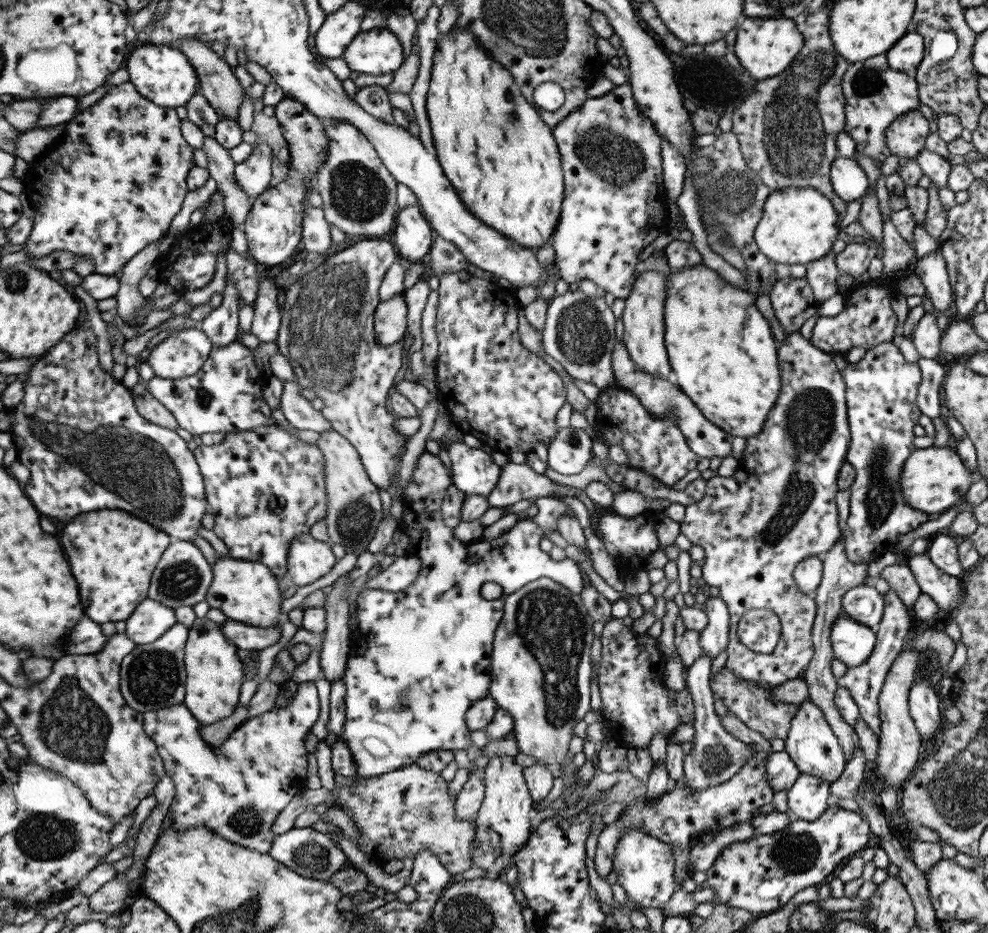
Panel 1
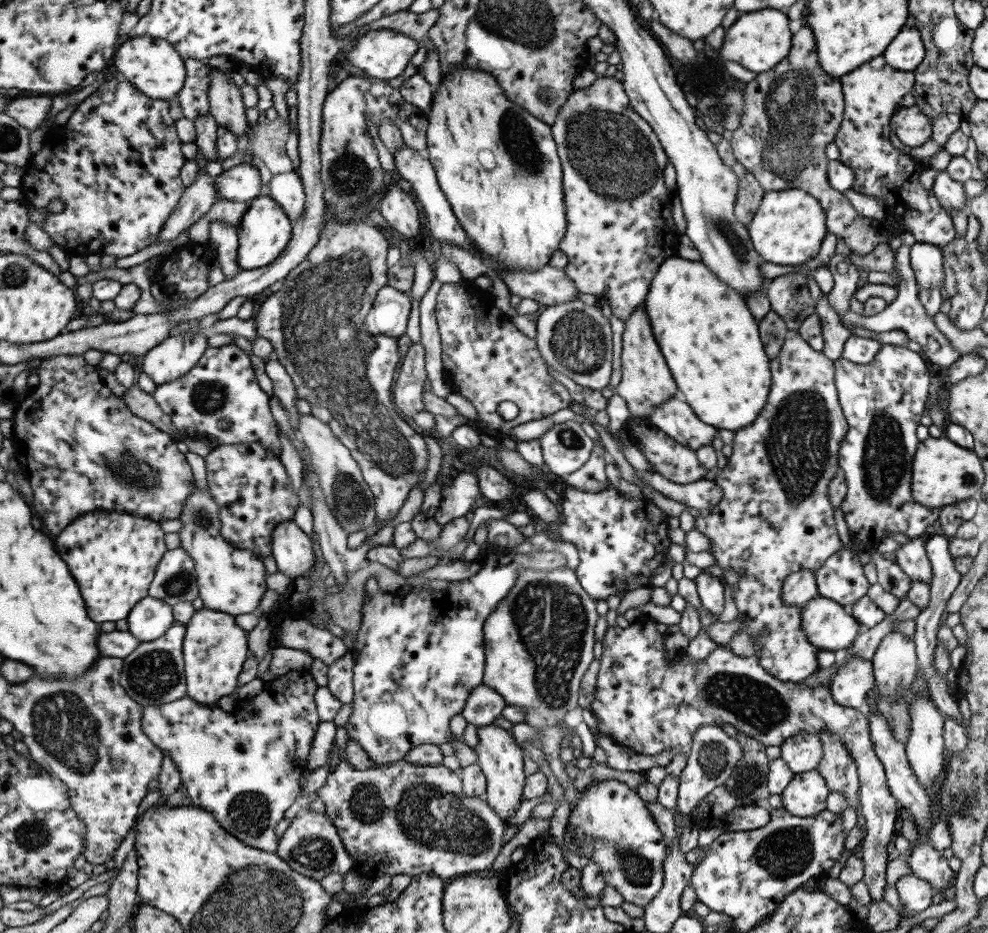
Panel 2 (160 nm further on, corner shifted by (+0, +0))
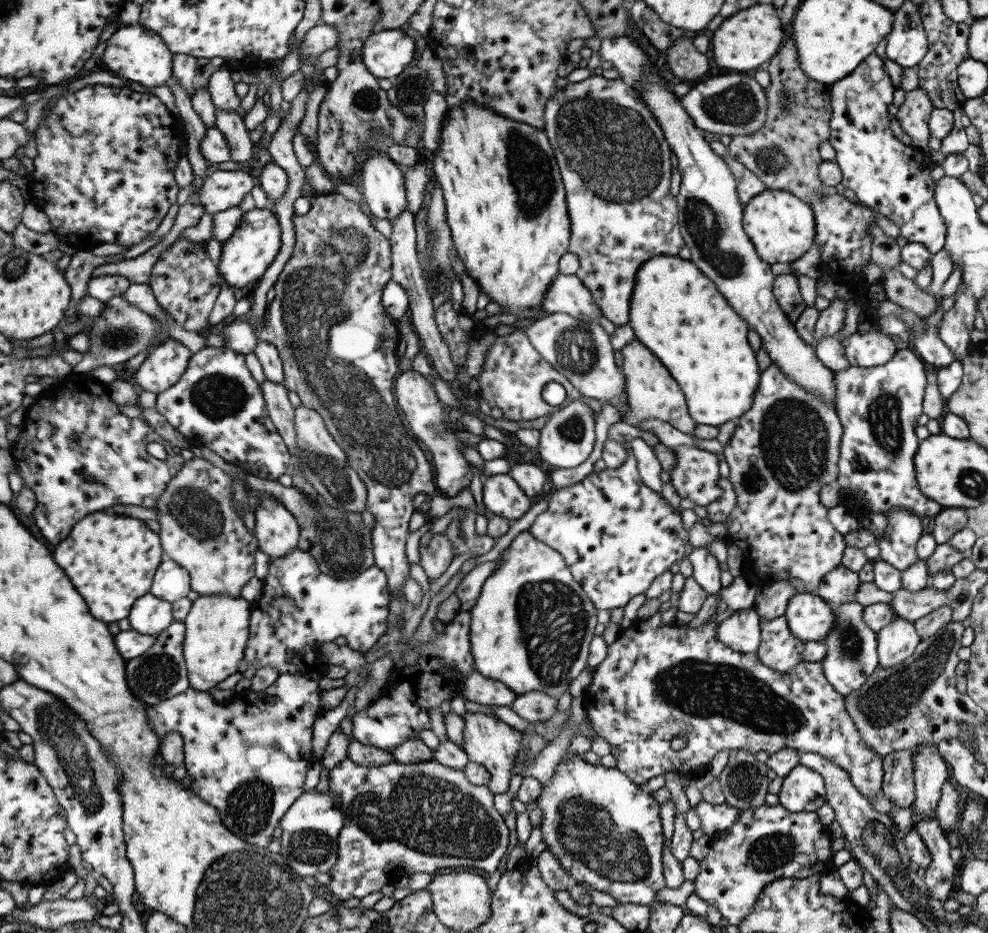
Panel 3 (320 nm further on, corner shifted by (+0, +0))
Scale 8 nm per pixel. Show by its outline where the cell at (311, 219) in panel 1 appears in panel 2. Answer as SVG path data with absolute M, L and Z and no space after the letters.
M293 171L276 174L269 179L268 197L273 199L293 222L301 213L304 203L304 192L300 177Z

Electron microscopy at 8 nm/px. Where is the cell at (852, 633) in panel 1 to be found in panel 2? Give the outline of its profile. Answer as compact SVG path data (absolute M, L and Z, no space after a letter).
M821 596L804 603L799 617L805 638L818 649L831 650L837 655L853 644L859 628L840 604Z

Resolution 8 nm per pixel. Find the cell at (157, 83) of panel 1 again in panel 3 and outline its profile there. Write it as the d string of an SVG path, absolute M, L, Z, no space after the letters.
M139 23L123 24L121 28L115 29L102 46L101 62L119 78L129 79L147 88L166 85L169 76L173 76L173 54L156 33L139 26Z

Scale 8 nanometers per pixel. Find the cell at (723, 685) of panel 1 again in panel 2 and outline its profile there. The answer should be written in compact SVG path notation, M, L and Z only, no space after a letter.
M643 617L627 628L618 628L614 624L613 627L605 630L602 638L602 653L598 659L600 663L595 678L594 698L589 704L597 718L600 734L603 737L609 737L618 745L629 747L633 753L642 756L655 756L663 753L664 750L670 750L673 755L687 757L693 733L702 724L719 727L722 724L728 724L733 726L736 732L742 732L749 738L754 738L765 747L779 747L786 738L800 732L821 735L828 730L845 745L849 751L849 757L855 763L859 780L858 814L864 828L864 838L860 847L863 865L862 879L872 902L884 900L887 844L891 843L893 834L898 829L900 813L896 806L897 801L887 788L884 768L874 754L867 716L854 708L841 706L835 702L831 696L829 684L821 683L817 688L810 687L803 681L781 682L773 678L773 675L767 674L763 667L757 664L755 656L743 658L722 645L717 645L710 650L702 661L693 662L687 652L669 661L663 646L664 634L657 633L656 624L650 618Z

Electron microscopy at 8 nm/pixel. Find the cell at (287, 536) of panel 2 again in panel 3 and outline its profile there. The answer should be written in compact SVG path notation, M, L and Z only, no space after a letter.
M263 496L261 502L257 502L253 516L254 538L262 554L279 558L297 549L299 526L281 503Z

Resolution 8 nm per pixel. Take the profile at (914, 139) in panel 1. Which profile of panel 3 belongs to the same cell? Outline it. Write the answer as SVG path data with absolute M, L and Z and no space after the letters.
M921 87L905 92L894 118L903 132L911 138L911 146L927 150L928 118L934 109L928 94Z

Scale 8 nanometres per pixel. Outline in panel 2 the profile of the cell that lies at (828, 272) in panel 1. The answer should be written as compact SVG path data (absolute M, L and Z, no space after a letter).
M826 295L815 300L814 313L819 319L821 334L823 337L822 353L829 360L837 360L841 356L843 343L851 336L840 317L834 314L827 302Z

